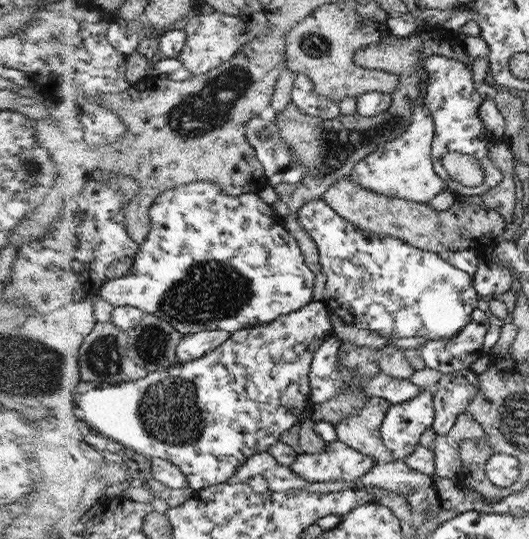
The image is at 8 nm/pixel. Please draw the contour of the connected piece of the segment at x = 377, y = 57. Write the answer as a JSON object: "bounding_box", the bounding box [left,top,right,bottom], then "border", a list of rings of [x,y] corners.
{"bounding_box":[276,26,471,301],"border":[[[430,26],[423,32],[411,34],[408,37],[398,37],[386,33],[379,44],[369,44],[361,48],[354,56],[354,63],[364,69],[384,70],[398,76],[398,87],[390,94],[393,103],[389,110],[377,116],[366,117],[361,115],[339,115],[332,119],[315,118],[305,114],[299,106],[292,103],[277,116],[276,123],[282,128],[283,136],[292,146],[295,154],[308,166],[308,173],[295,194],[289,198],[292,208],[291,216],[285,218],[286,228],[290,229],[293,236],[298,239],[303,252],[306,255],[307,264],[314,272],[313,298],[322,301],[323,291],[326,285],[326,276],[320,265],[318,248],[311,234],[307,232],[299,218],[300,210],[311,200],[323,197],[327,189],[335,181],[349,176],[359,162],[378,150],[383,144],[399,138],[408,131],[414,118],[414,106],[421,102],[419,93],[423,92],[424,84],[419,74],[419,68],[423,67],[423,60],[429,56],[441,56],[451,58],[467,66],[471,66],[470,58],[464,53],[462,41],[457,38],[459,34],[448,31],[441,26]]]}

